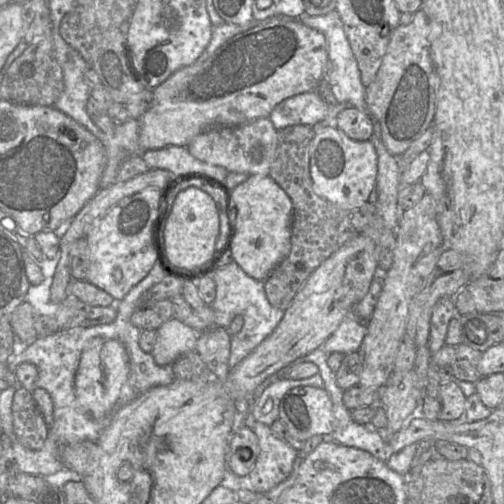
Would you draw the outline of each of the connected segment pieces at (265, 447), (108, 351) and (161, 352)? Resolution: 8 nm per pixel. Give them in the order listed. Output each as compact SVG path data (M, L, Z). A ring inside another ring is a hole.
M249 397L238 399L235 403L235 407L236 413L234 416L233 431L239 426L246 425L255 433L259 444L259 455L256 459L256 463L248 477L243 479L243 481L256 493L267 492L290 476L293 470L293 463L297 459L299 453L289 444L275 436L270 426L253 419L252 414L249 412Z
M92 338L81 353L75 374L75 395L83 410L93 419L102 419L108 415L120 396L129 371L129 357L120 341Z
M172 317L156 330L155 344L150 353L157 365L169 367L182 354L194 351L197 339L198 333L194 329Z

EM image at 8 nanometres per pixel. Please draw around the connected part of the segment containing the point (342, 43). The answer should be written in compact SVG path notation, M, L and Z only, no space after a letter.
M334 10L321 16L310 16L306 13L297 18L304 25L321 32L327 41L329 91L337 103L348 103L362 112L367 112L365 87L360 80L360 71L349 41L346 37L339 13Z

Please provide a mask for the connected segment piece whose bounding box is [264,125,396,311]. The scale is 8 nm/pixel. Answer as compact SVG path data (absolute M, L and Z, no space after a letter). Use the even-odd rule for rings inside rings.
M294 125L279 130L277 132L274 158L270 165L269 176L285 191L293 204L290 253L264 281L265 294L270 304L282 311L285 311L291 305L295 295L308 277L346 242L357 236L365 235L375 242L377 247L377 267L380 270L387 272L394 259L396 233L385 225L375 204L366 202L362 206L353 209L342 209L329 203L314 192L309 169L309 150L313 136L313 128L307 125Z

